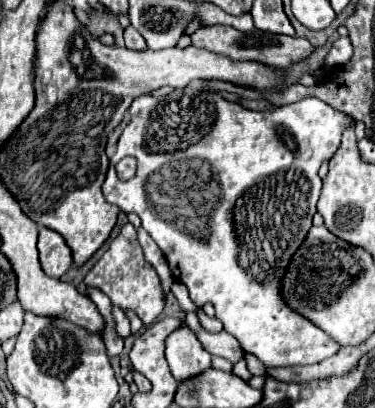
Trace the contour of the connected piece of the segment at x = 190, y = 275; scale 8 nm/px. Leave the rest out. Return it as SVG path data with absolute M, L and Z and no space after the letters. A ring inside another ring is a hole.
M181 88L175 90L173 94L157 100L153 96L139 96L131 110L131 120L125 126L119 142L117 142L117 152L111 156L109 160L109 172L107 178L103 182L103 196L109 204L117 204L123 212L135 212L141 218L143 228L149 232L149 236L157 242L157 246L163 250L169 268L173 272L173 276L183 282L189 288L189 296L197 306L203 306L205 302L211 302L215 306L215 318L221 320L223 330L233 334L241 348L249 354L255 354L265 366L297 366L297 364L317 364L329 356L333 356L339 350L339 344L335 340L331 340L325 332L321 332L317 326L313 326L307 318L295 314L289 306L283 304L281 294L279 294L279 282L281 276L291 260L291 256L295 254L295 250L301 246L301 242L305 240L309 228L311 228L311 218L315 214L315 204L319 198L319 190L321 190L321 178L319 178L319 166L323 160L329 160L335 150L339 148L341 142L341 134L343 134L343 126L347 126L347 122L351 122L351 118L331 106L327 106L325 102L321 102L319 98L303 98L295 104L287 104L287 106L279 106L273 110L245 110L243 106L235 104L235 102L227 102L217 94L211 94L209 90L193 90L193 88ZM125 156L133 156L137 158L137 172L131 180L119 180L115 174L115 164L125 158Z

